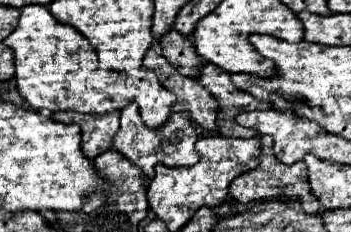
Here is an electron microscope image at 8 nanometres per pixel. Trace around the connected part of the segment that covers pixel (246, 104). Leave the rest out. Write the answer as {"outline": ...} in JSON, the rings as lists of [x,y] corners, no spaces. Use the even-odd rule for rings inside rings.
{"outline":[[[204,65],[202,67],[202,77],[198,79],[208,91],[218,99],[220,103],[220,113],[218,113],[218,131],[220,135],[226,137],[256,137],[258,131],[254,129],[244,129],[242,125],[236,123],[236,115],[252,109],[270,109],[272,103],[264,103],[260,99],[252,99],[252,95],[240,91],[232,81],[226,71],[220,71],[220,67],[214,65]]]}

